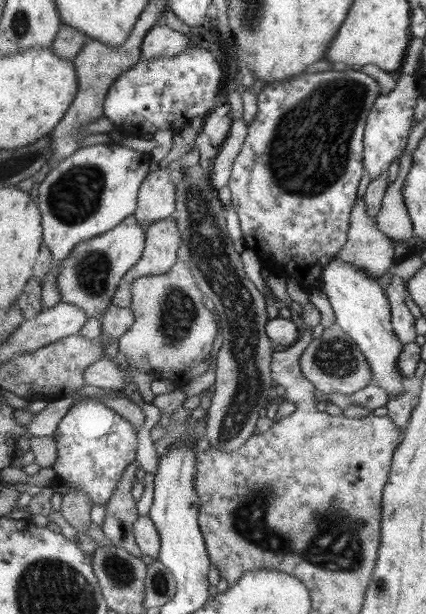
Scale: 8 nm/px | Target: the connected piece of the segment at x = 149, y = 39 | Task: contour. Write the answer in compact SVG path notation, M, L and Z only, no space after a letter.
M156 24L143 38L141 60L178 56L178 53L190 48L188 43L189 38L185 34L165 24Z

